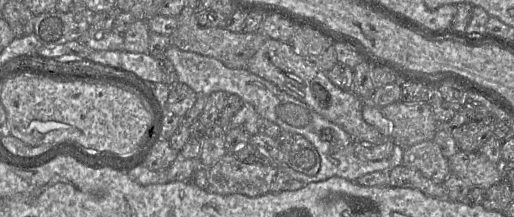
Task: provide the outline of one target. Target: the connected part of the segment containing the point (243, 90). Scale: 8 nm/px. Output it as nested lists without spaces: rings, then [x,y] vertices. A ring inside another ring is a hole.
[[[175,46],[165,51],[165,56],[172,63],[178,83],[190,87],[197,95],[209,96],[218,91],[238,95],[244,103],[251,104],[261,118],[277,124],[282,131],[299,134],[305,137],[316,148],[320,156],[320,169],[314,176],[294,171],[288,166],[276,166],[284,170],[292,179],[299,180],[304,185],[324,181],[337,176],[352,182],[371,172],[388,172],[396,158],[386,158],[378,161],[359,159],[353,149],[353,140],[341,127],[322,117],[304,102],[288,95],[273,83],[251,73],[248,69],[229,68],[219,60],[193,52],[182,51]]]

